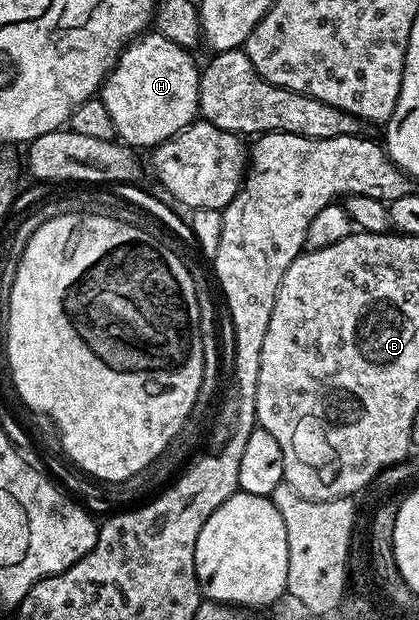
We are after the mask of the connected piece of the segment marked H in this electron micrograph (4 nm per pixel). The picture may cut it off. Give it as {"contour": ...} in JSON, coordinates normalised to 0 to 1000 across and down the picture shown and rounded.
{"contour":[[[346,50],[298,76],[277,95],[246,135],[234,158],[272,195],[272,210],[294,231],[317,240],[360,242],[422,219],[437,206],[470,192],[477,179],[477,119],[451,79],[406,68],[382,52]]]}

